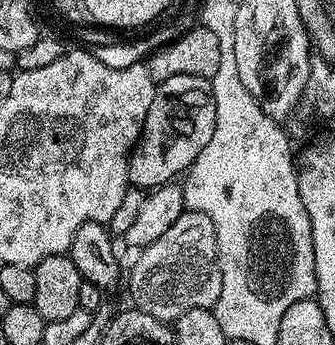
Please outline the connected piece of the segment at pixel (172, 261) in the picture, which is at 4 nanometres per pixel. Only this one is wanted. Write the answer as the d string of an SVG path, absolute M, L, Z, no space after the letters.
M185 210L157 242L145 246L138 253L135 265L131 268L131 301L130 303L145 314L153 314L153 318L164 322L174 322L185 314L185 310L194 308L214 309L217 298L221 298L221 270L217 254L217 238L213 230L213 222L205 218L205 214Z

